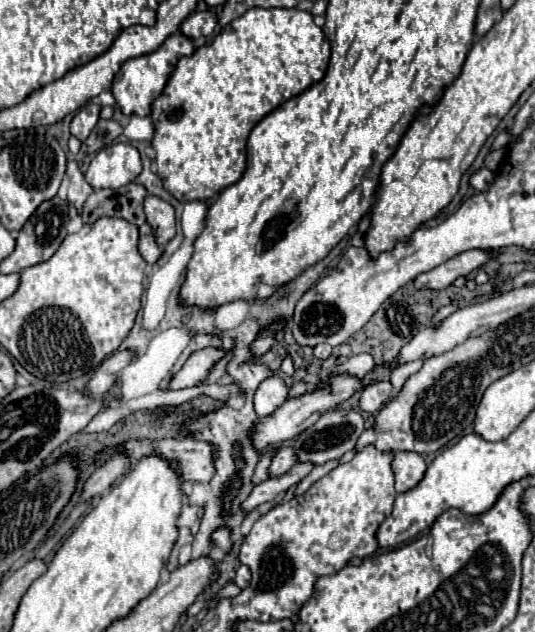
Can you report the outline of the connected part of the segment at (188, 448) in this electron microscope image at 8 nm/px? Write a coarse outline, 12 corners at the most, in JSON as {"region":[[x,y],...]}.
{"region":[[126,440],[132,460],[160,454],[178,460],[188,482],[216,474],[214,444],[204,440]]}

